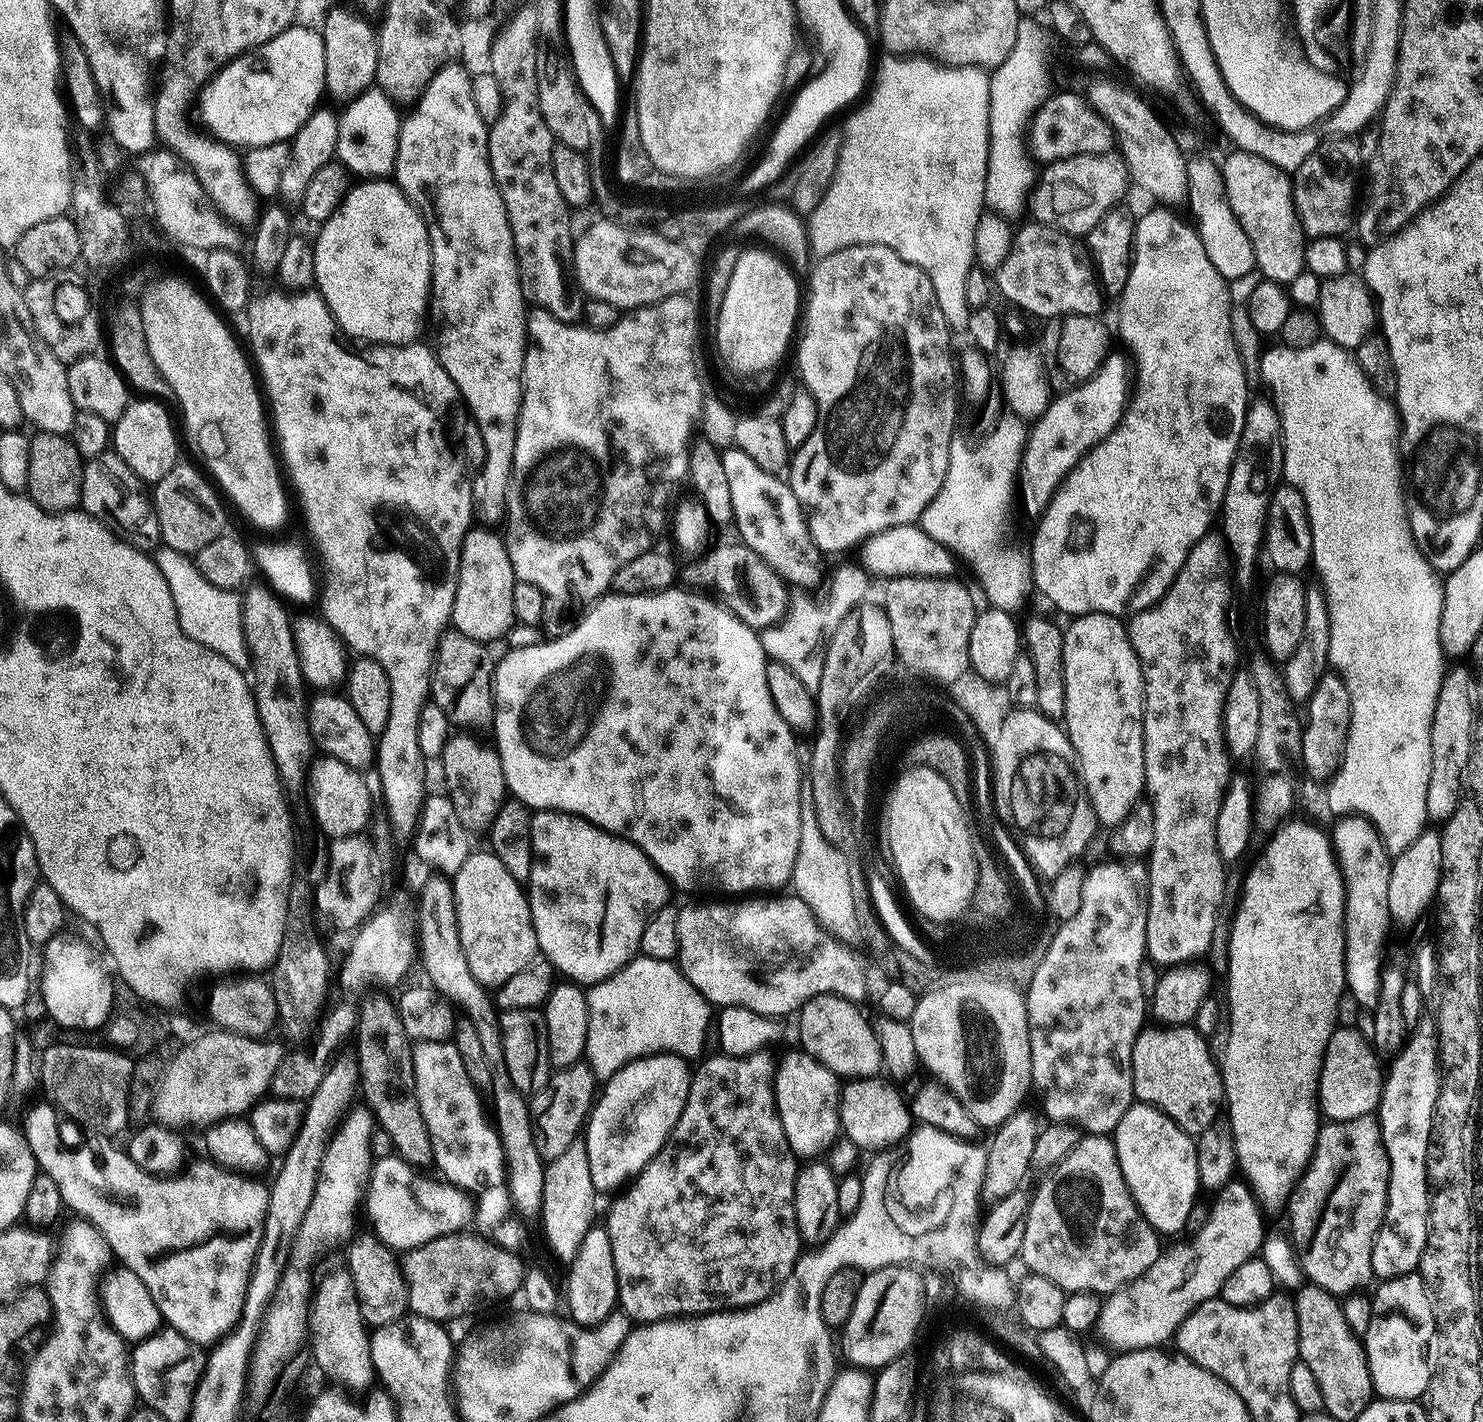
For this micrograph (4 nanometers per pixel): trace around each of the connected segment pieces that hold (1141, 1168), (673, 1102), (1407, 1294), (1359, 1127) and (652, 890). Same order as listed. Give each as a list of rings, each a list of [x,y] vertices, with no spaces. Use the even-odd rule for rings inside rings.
[[[1133,1102],[1114,1131],[1118,1166],[1140,1212],[1157,1233],[1180,1232],[1192,1216],[1196,1195],[1201,1195],[1196,1157],[1197,1141],[1164,1112]]]
[[[658,1052],[654,1056],[643,1056],[640,1060],[631,1060],[629,1064],[622,1066],[622,1070],[618,1070],[603,1081],[602,1091],[599,1093],[596,1103],[592,1105],[592,1110],[588,1114],[588,1123],[582,1133],[582,1139],[586,1146],[586,1158],[590,1158],[590,1178],[592,1179],[592,1185],[596,1187],[597,1193],[604,1194],[604,1192],[612,1191],[612,1193],[615,1193],[617,1190],[623,1189],[652,1161],[654,1154],[658,1154],[658,1150],[662,1150],[662,1146],[668,1141],[668,1135],[674,1130],[674,1126],[686,1106],[688,1087],[691,1081],[689,1061],[682,1056],[673,1056],[670,1052]]]
[[[1419,1271],[1395,1276],[1392,1280],[1377,1283],[1375,1288],[1376,1293],[1372,1296],[1372,1321],[1368,1324],[1368,1333],[1362,1336],[1373,1393],[1381,1400],[1419,1401],[1427,1393],[1434,1371],[1433,1361],[1426,1360],[1426,1348],[1431,1349],[1436,1339],[1436,1309],[1432,1307],[1432,1295],[1428,1293]]]
[[[1375,1115],[1363,1116],[1357,1120],[1334,1120],[1325,1123],[1316,1135],[1317,1148],[1312,1151],[1312,1159],[1308,1161],[1304,1175],[1296,1185],[1287,1201],[1288,1220],[1292,1223],[1290,1239],[1296,1249],[1300,1267],[1305,1277],[1322,1290],[1332,1293],[1337,1298],[1344,1298],[1347,1292],[1356,1292],[1374,1280],[1372,1271],[1372,1247],[1384,1220],[1384,1211],[1388,1205],[1388,1155],[1384,1149],[1384,1139],[1380,1133],[1380,1122]],[[1342,1164],[1352,1164],[1346,1174],[1342,1186],[1336,1184],[1332,1192],[1332,1170],[1338,1170]]]
[[[536,810],[532,813],[532,869],[530,870],[530,878],[526,882],[526,891],[540,952],[551,962],[553,969],[559,975],[560,972],[564,975],[561,977],[581,986],[591,986],[613,976],[619,968],[626,966],[639,953],[642,930],[646,928],[646,922],[649,918],[659,908],[663,908],[669,903],[670,886],[656,867],[648,861],[646,853],[638,846],[631,844],[629,840],[621,840],[618,836],[611,836],[598,826],[594,826],[590,821],[583,820],[580,816],[571,816],[569,812]]]

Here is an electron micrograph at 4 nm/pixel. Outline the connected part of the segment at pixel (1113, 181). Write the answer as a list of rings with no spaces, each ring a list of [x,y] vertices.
[[[1116,154],[1056,160],[1043,171],[1039,173],[1032,189],[1030,214],[1032,210],[1033,218],[1040,223],[1037,225],[1063,232],[1069,238],[1087,237],[1103,216],[1119,205],[1116,203],[1123,198],[1124,191],[1130,188],[1128,167]]]

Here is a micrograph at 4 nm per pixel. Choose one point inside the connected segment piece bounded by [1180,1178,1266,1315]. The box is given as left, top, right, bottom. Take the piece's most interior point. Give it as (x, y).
(1234, 1234)

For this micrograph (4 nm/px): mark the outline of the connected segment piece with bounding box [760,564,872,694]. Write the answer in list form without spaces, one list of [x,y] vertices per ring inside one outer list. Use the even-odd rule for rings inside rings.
[[[848,564],[836,569],[832,578],[831,576],[829,577],[828,583],[829,582],[828,594],[819,605],[805,605],[802,597],[793,595],[790,600],[791,607],[787,609],[787,618],[783,619],[781,623],[764,630],[760,636],[765,655],[769,659],[785,665],[793,676],[803,684],[805,691],[810,694],[817,693],[821,682],[824,660],[822,651],[823,646],[830,639],[834,638],[832,636],[847,618],[851,610],[853,613],[853,611],[867,599],[868,584],[872,582],[872,580],[865,567],[858,564],[857,566]],[[848,576],[852,576],[852,580],[856,580],[856,592],[852,592],[852,588],[848,588]]]

